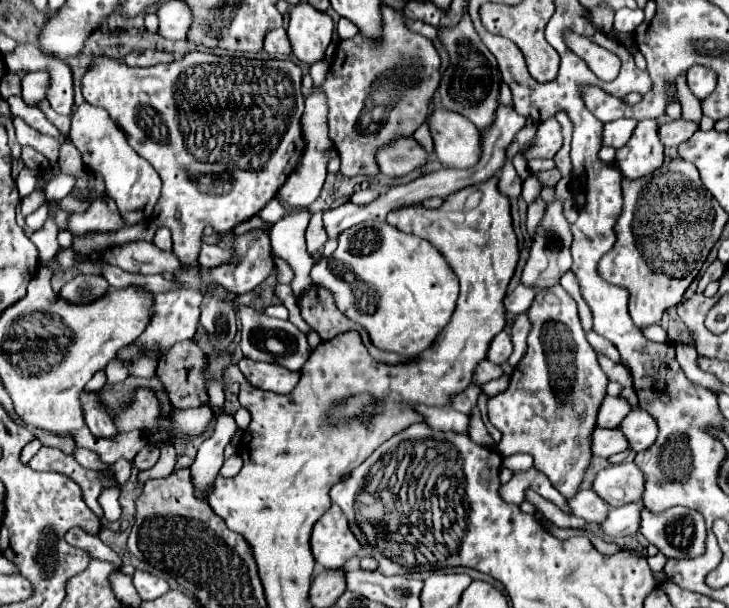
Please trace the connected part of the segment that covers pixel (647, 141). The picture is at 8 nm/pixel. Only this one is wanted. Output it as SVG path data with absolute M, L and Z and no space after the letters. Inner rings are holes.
M656 120L638 122L630 142L616 152L616 166L626 180L638 180L650 176L662 166L664 146L658 138Z

